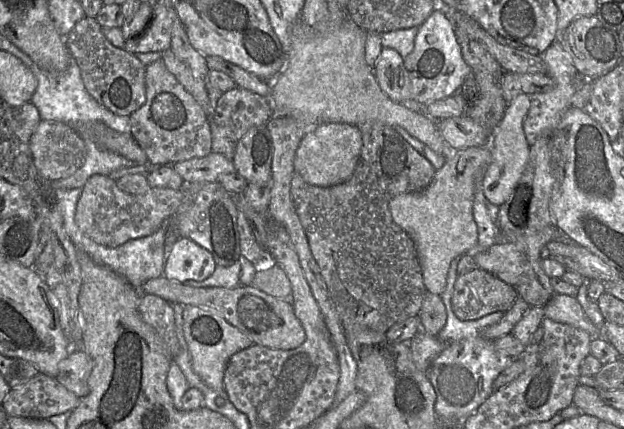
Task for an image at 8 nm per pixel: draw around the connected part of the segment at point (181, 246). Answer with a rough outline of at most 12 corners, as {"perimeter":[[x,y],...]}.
{"perimeter":[[189,238],[169,249],[163,275],[171,281],[202,281],[217,264]]}

